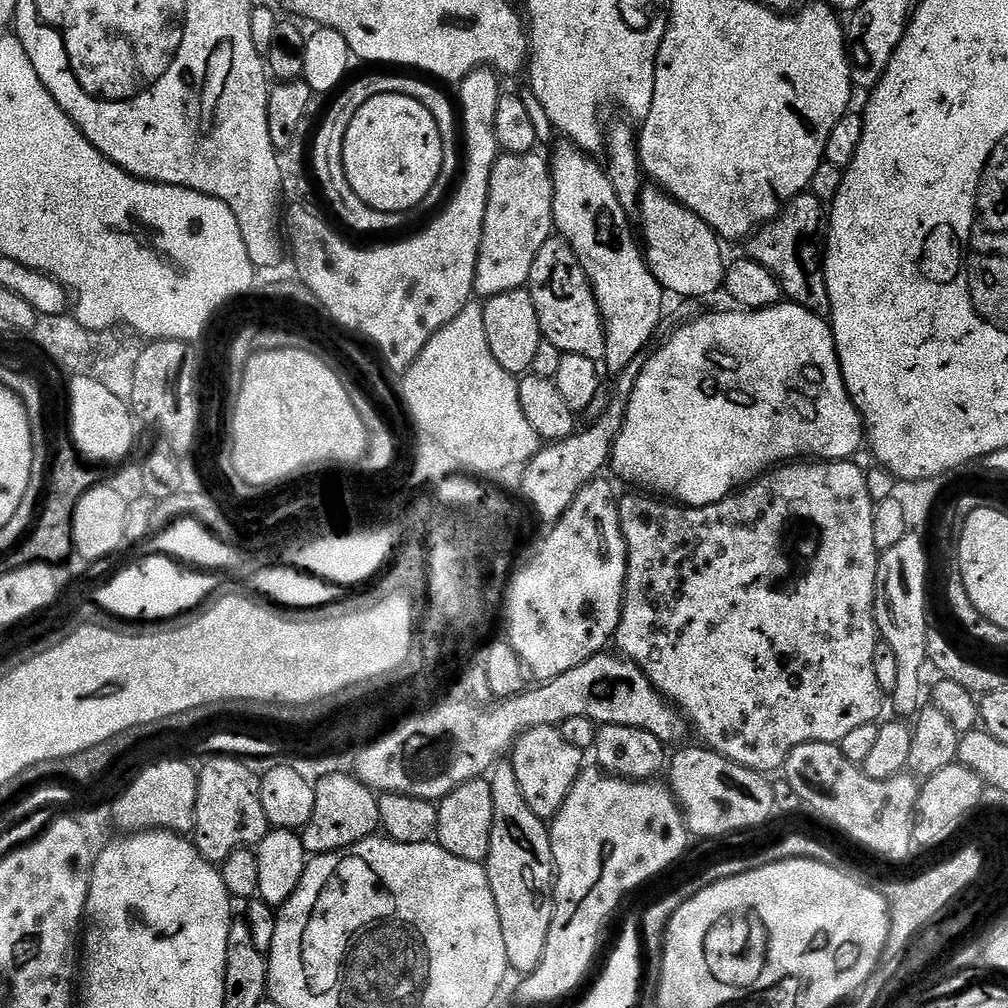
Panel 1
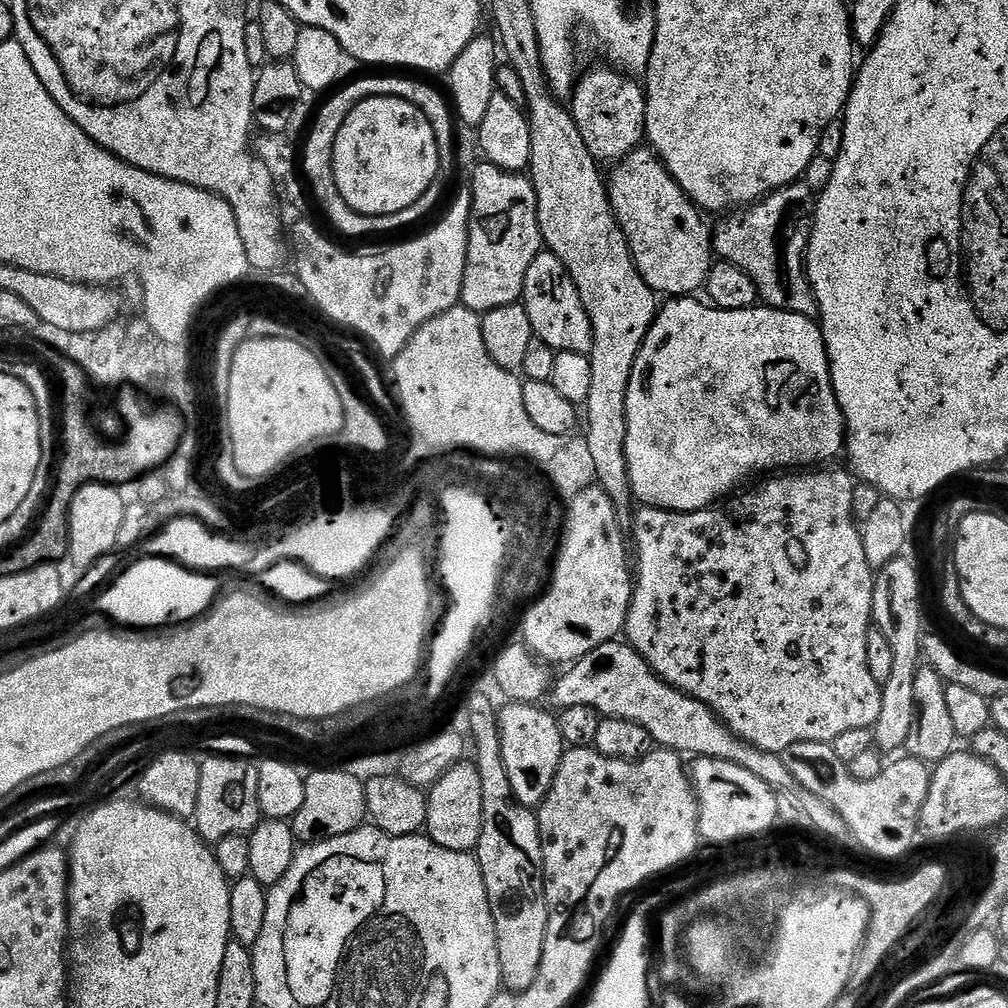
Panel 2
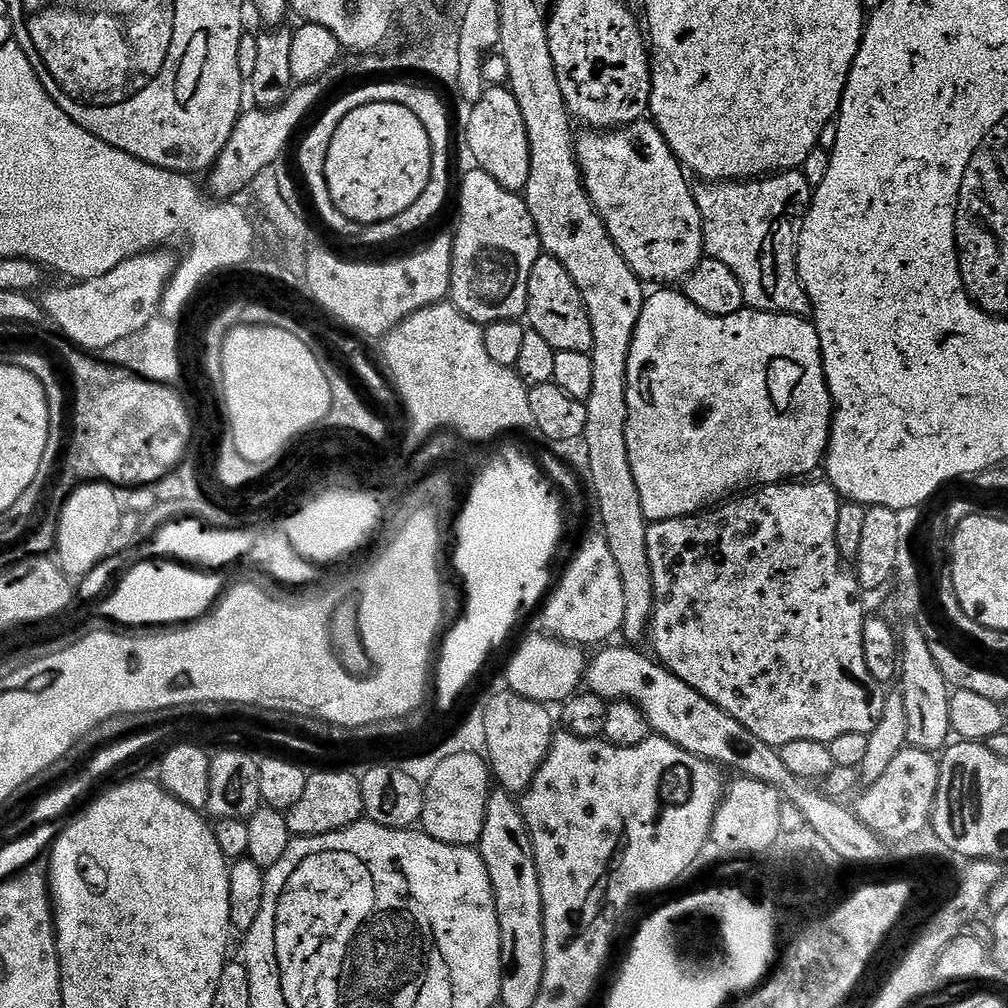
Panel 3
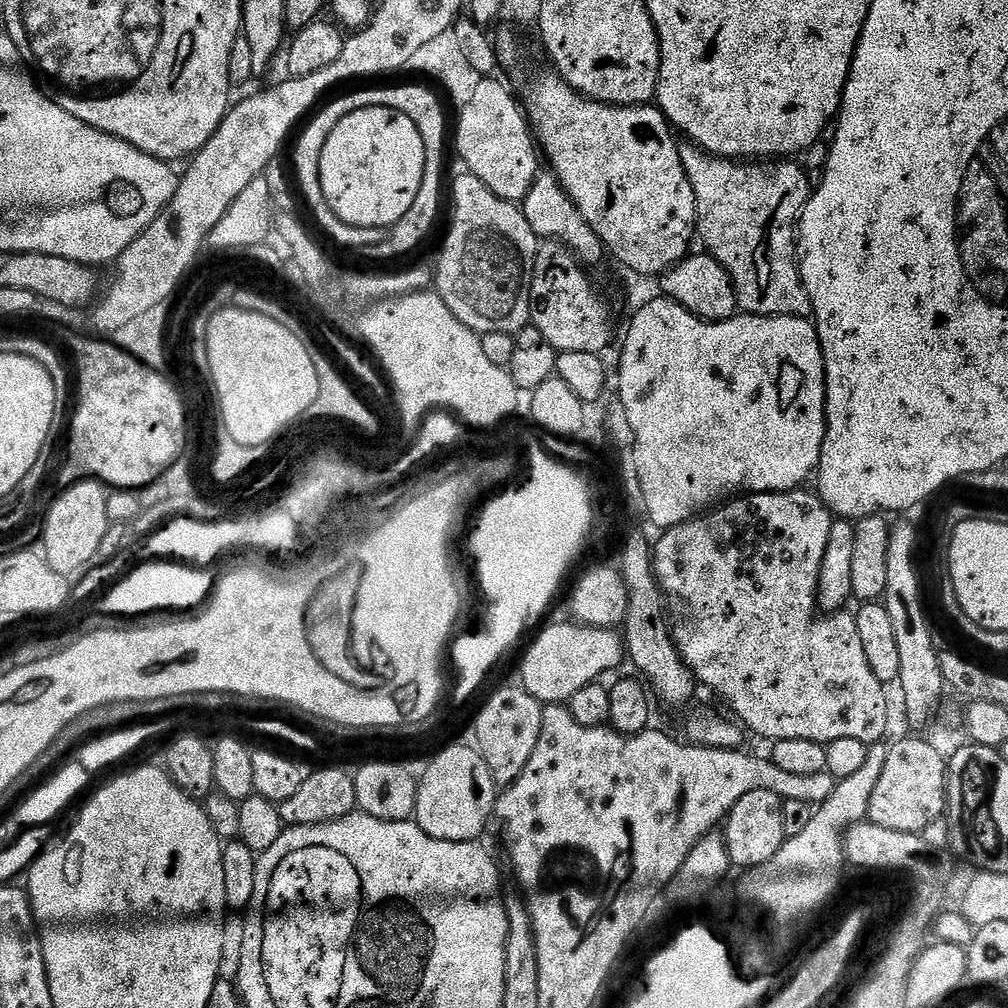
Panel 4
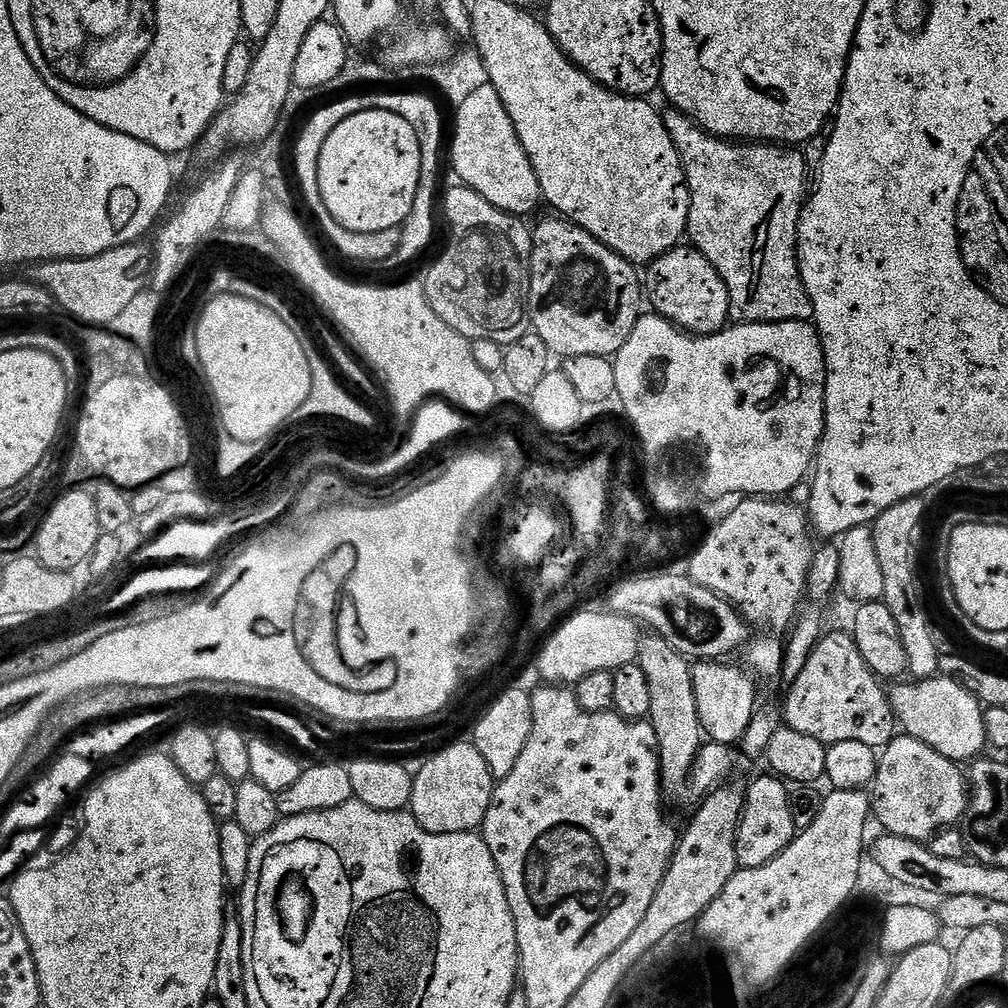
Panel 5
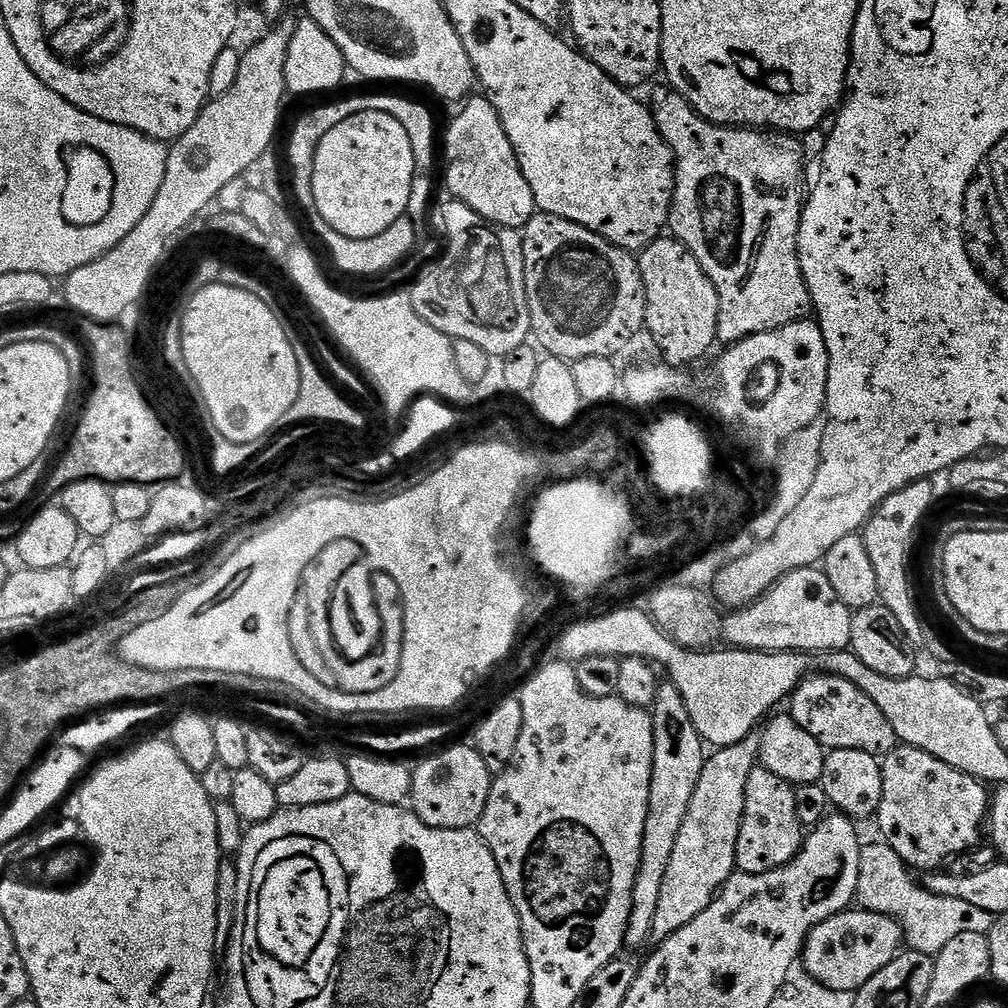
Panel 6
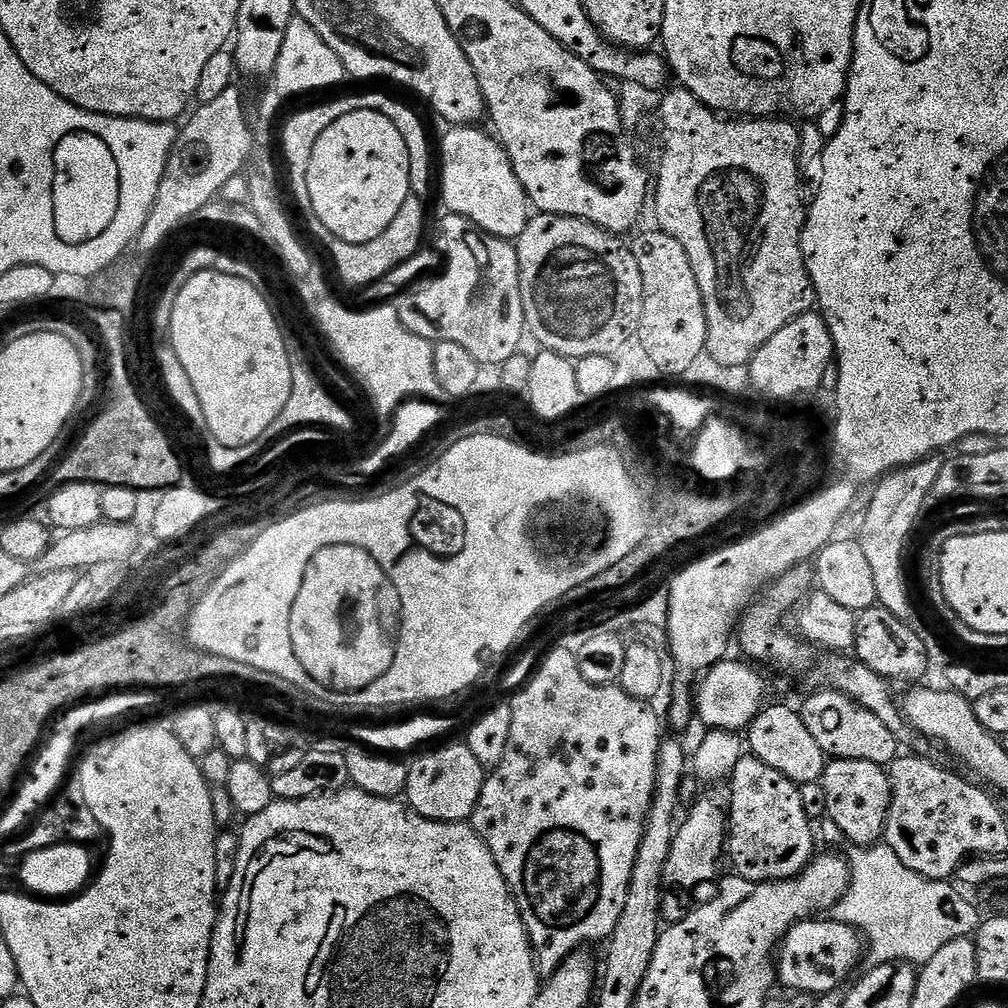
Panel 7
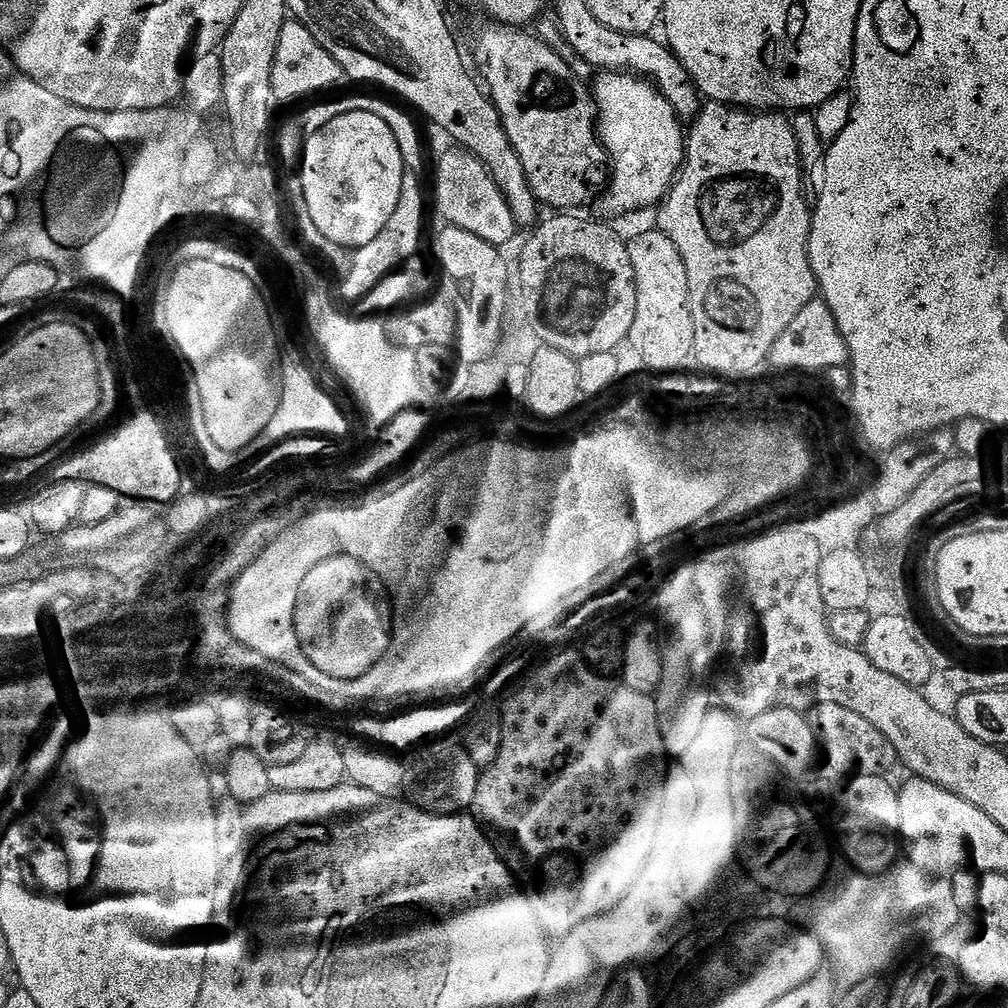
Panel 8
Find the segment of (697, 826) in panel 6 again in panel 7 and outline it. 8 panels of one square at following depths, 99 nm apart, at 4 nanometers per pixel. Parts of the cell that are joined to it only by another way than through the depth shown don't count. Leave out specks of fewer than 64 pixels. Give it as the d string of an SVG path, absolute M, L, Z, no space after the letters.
M699 797L677 827L670 854L663 868L661 915L667 923L676 923L686 916L691 902L688 893L710 881L724 856L727 841L727 811L710 798Z

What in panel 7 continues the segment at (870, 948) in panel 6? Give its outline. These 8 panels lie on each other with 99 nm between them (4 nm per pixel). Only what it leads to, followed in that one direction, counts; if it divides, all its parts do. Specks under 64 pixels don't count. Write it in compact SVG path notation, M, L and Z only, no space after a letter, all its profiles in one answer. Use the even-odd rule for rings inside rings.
M809 918L792 927L780 941L775 957L779 983L796 994L821 994L837 991L864 956L862 936L835 918ZM828 919L828 920L824 920Z

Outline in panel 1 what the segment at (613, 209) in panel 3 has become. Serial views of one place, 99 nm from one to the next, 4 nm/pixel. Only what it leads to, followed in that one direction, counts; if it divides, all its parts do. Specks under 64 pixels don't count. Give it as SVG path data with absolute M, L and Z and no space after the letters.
M648 186L640 194L639 216L638 232L642 237L644 259L648 261L648 269L654 274L654 278L658 278L665 293L672 295L673 292L674 295L680 296L676 298L700 298L696 296L712 296L716 291L719 293L723 289L726 259L724 260L723 254L720 253L722 241L706 221L698 218L698 214L694 214L686 206L679 204L663 188Z

